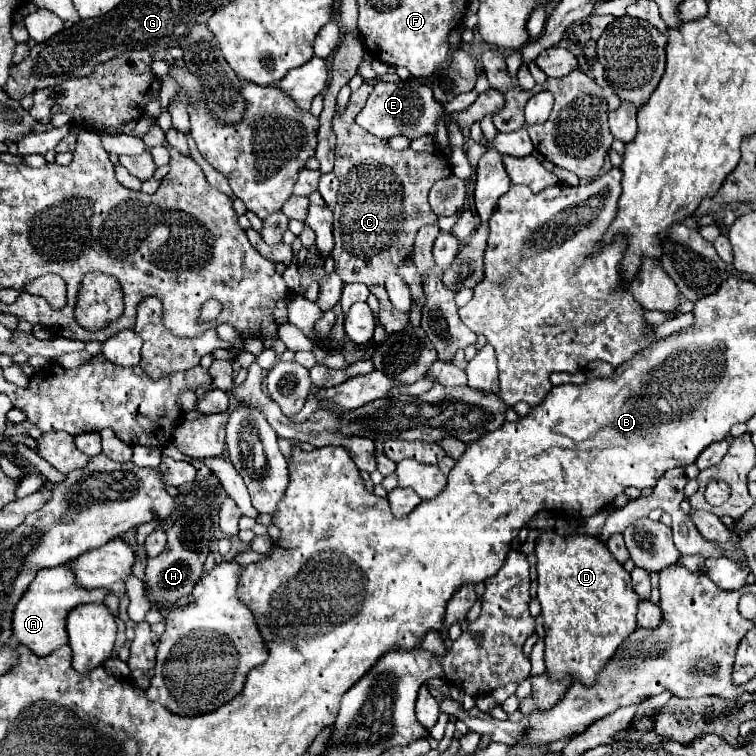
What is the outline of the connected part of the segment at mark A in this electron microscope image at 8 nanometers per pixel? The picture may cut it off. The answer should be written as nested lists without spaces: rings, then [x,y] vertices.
[[[66,566],[58,568],[44,568],[36,574],[34,582],[28,586],[28,590],[22,594],[20,602],[14,608],[12,614],[12,638],[16,644],[26,646],[32,650],[36,656],[48,656],[56,648],[68,644],[68,634],[66,634],[66,614],[88,602],[104,602],[108,590],[84,590],[74,584],[74,576],[66,572]]]

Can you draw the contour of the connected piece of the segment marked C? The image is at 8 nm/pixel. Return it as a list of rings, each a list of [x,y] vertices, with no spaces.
[[[364,82],[356,92],[352,92],[348,108],[344,114],[336,114],[332,120],[332,130],[336,134],[336,164],[334,164],[334,174],[340,180],[338,188],[338,202],[334,206],[334,262],[336,270],[340,272],[344,284],[348,282],[362,282],[368,286],[368,290],[380,300],[380,324],[392,334],[402,330],[408,324],[408,314],[398,312],[384,290],[384,280],[388,274],[394,274],[394,268],[398,266],[398,260],[404,260],[412,252],[414,236],[418,228],[426,224],[434,224],[436,216],[432,208],[428,206],[428,192],[432,184],[440,178],[448,178],[452,174],[450,164],[436,154],[436,152],[414,152],[412,148],[396,152],[390,148],[388,140],[378,138],[364,128],[360,128],[354,118],[366,104],[366,98],[372,92],[372,84]]]

